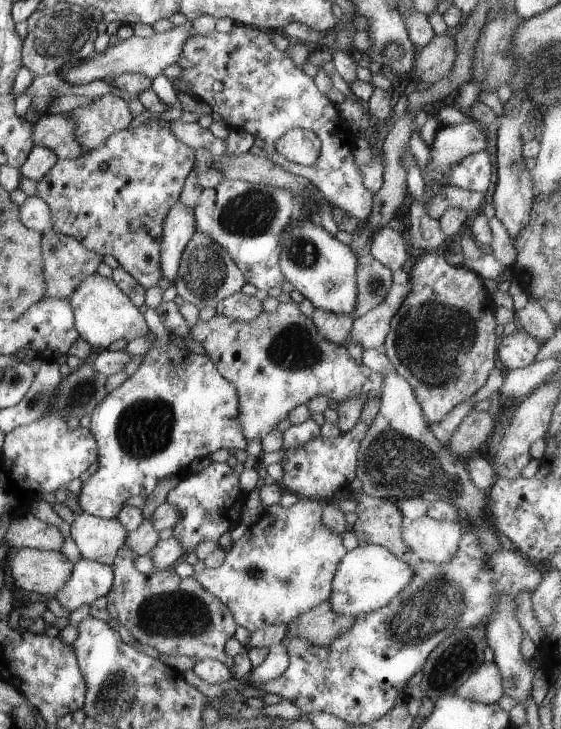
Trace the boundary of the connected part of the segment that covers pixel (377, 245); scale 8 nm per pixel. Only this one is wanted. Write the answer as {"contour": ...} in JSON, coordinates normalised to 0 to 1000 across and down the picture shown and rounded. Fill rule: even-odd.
{"contour":[[[692,311],[665,322],[654,344],[672,359],[699,373],[718,368],[729,354],[725,333],[709,318]]]}

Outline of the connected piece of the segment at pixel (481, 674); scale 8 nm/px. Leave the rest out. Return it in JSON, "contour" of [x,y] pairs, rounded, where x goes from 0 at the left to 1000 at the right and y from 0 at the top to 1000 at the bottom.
{"contour":[[[881,908],[859,911],[816,947],[818,957],[881,967],[897,955],[895,930]]]}

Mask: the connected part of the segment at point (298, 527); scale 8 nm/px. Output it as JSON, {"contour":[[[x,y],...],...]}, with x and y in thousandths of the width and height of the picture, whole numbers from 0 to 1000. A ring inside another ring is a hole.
{"contour":[[[535,684],[517,697],[497,691],[472,697],[467,711],[405,757],[394,776],[360,779],[344,793],[414,840],[422,859],[447,868],[483,857],[504,855],[512,859],[524,848],[588,822],[597,786],[620,757],[610,746],[610,734],[594,733],[574,720],[578,691],[558,684]]]}

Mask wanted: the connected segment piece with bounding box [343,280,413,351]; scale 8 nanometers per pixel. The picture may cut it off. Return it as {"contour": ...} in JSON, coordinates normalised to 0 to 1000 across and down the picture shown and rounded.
{"contour":[[[731,384],[724,390],[701,390],[674,421],[631,438],[627,454],[611,475],[619,477],[624,472],[642,472],[649,481],[683,476],[697,453],[699,436],[725,405],[734,402],[734,395]]]}

